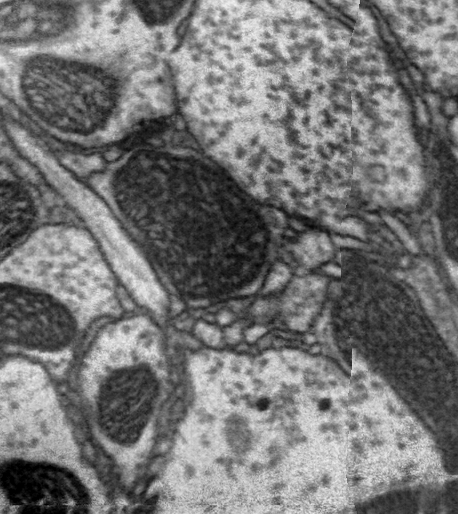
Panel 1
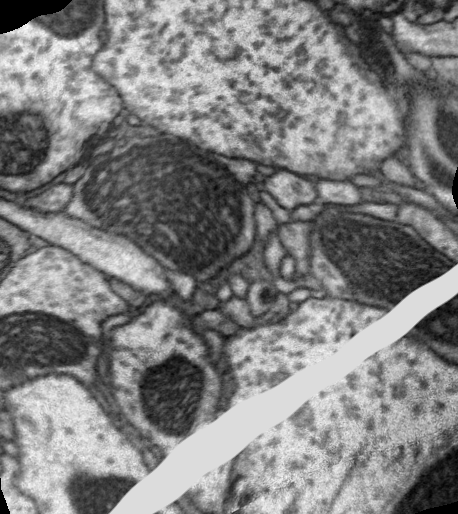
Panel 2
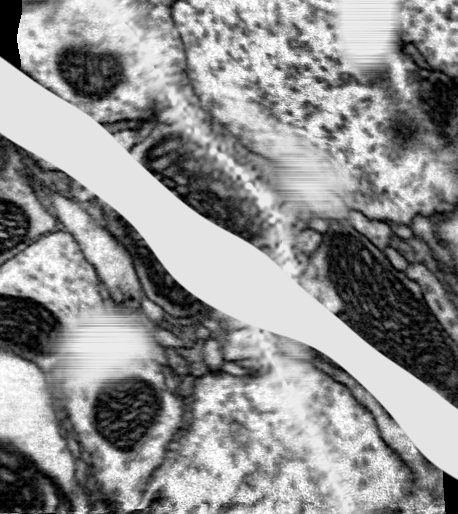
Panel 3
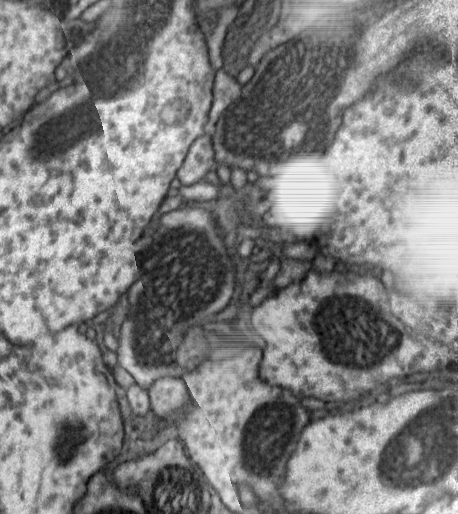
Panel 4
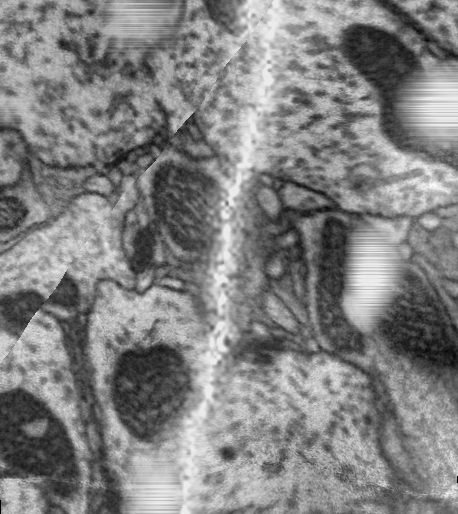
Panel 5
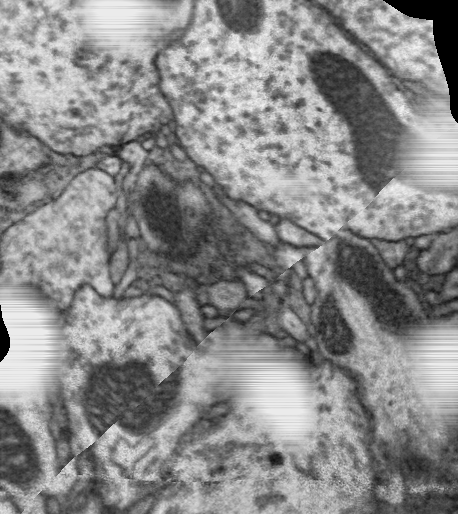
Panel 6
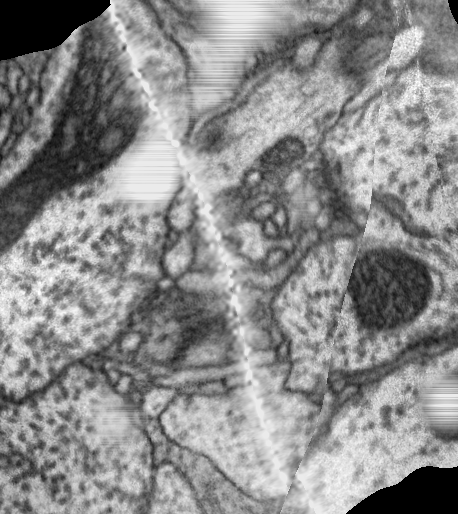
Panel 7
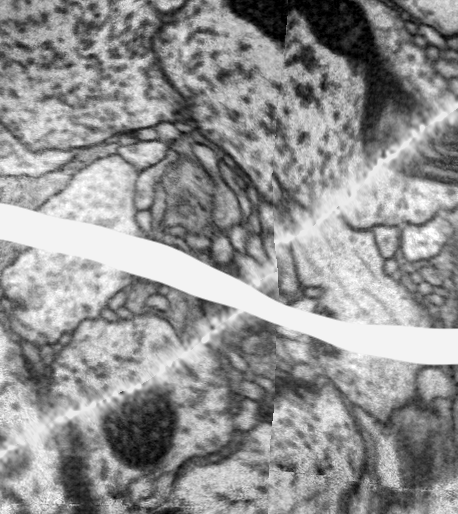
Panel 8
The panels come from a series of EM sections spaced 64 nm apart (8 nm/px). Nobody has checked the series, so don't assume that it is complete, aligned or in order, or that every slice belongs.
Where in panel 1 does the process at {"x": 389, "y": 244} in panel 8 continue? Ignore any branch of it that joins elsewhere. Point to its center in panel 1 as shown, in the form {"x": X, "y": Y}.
{"x": 356, "y": 228}

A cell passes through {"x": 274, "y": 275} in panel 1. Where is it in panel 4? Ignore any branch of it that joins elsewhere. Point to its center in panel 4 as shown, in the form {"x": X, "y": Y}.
{"x": 200, "y": 191}

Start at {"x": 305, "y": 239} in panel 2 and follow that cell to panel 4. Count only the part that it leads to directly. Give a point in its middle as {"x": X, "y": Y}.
{"x": 238, "y": 179}

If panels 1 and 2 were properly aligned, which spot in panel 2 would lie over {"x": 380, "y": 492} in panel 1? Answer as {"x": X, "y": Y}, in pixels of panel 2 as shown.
{"x": 445, "y": 449}

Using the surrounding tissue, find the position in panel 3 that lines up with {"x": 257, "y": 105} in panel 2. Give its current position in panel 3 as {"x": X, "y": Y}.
{"x": 310, "y": 120}

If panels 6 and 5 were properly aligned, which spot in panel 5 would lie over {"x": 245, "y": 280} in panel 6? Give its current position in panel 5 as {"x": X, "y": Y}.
{"x": 252, "y": 249}

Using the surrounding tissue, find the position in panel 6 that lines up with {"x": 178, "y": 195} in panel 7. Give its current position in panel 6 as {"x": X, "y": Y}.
{"x": 307, "y": 232}

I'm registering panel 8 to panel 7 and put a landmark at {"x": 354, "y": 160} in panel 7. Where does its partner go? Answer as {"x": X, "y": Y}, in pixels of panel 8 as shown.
{"x": 301, "y": 404}

